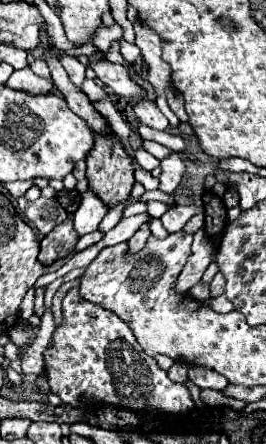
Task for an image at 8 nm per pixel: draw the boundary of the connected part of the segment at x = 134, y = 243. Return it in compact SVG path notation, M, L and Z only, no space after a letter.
M142 223L140 229L126 241L128 243L128 251L138 251L140 247L144 247L146 239L150 237L150 231L148 231L148 223Z

